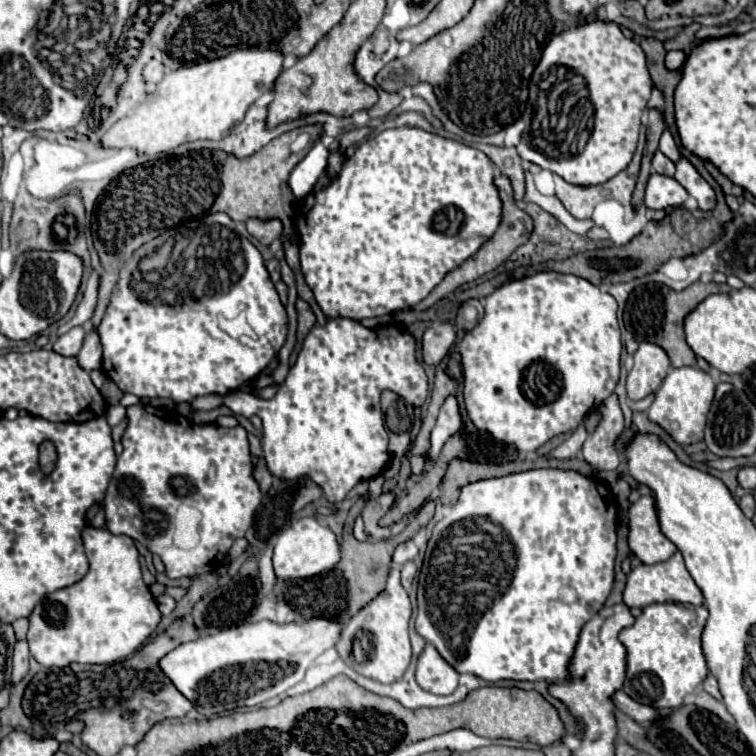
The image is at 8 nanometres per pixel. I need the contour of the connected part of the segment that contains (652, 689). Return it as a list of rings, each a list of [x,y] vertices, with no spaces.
[[[668,601],[644,607],[634,625],[620,631],[620,641],[626,647],[626,681],[622,691],[634,701],[654,709],[680,707],[684,697],[694,693],[708,675],[700,647],[700,635],[706,619],[706,607],[691,604]]]

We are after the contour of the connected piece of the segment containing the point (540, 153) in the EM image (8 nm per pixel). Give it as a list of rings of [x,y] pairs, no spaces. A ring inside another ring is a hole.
[[[594,19],[570,31],[562,31],[562,35],[554,35],[544,47],[542,59],[530,77],[530,97],[522,115],[526,129],[518,143],[520,159],[548,169],[572,185],[592,187],[606,183],[632,161],[638,145],[642,111],[648,105],[650,91],[652,79],[646,53],[636,41],[628,39],[614,21]]]

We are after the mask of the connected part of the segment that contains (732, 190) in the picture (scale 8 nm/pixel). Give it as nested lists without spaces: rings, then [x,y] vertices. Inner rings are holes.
[[[706,161],[704,167],[706,167],[706,171],[716,179],[716,183],[722,187],[722,191],[724,191],[726,195],[736,195],[736,197],[742,195],[742,191],[740,191],[740,189],[738,189],[730,179],[726,179],[726,177],[724,177],[724,175],[722,175],[722,173],[720,173],[720,171],[710,163],[710,161]]]

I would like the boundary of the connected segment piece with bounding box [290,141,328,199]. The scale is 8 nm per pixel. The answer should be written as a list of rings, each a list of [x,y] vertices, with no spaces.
[[[318,141],[290,173],[290,187],[298,199],[306,197],[312,191],[314,183],[326,171],[326,165],[328,165],[328,147],[322,141]]]

